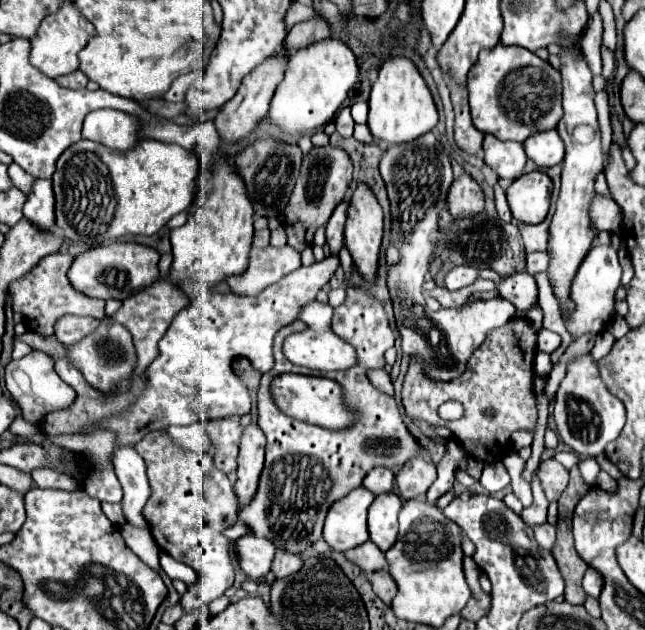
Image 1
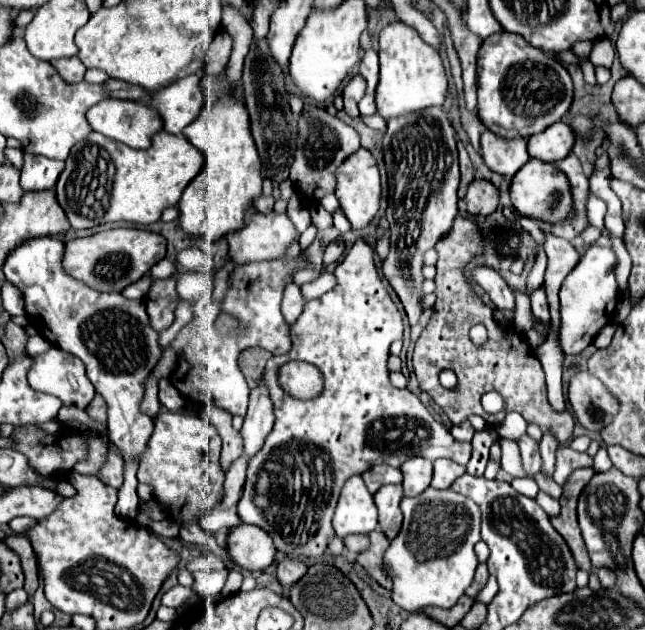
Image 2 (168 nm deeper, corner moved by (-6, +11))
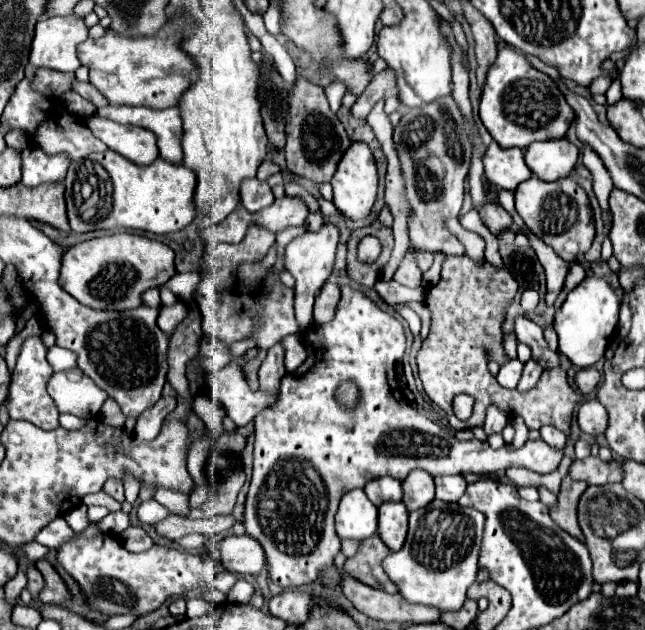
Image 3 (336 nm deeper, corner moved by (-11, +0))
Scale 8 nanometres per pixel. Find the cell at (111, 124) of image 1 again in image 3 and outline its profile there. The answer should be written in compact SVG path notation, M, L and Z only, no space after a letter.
M92 116L88 128L96 138L100 138L110 150L128 158L138 166L148 166L158 158L156 136L140 126L116 124L106 118Z

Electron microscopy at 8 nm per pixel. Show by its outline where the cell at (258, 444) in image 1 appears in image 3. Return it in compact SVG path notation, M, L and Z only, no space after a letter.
M282 342L274 344L268 350L268 356L262 362L258 374L260 374L260 390L276 394L278 388L280 388L280 380L286 374L286 368L284 368L284 346L282 346Z

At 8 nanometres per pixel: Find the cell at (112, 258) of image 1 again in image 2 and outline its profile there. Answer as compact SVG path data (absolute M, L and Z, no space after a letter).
M109 229L65 243L65 271L95 291L123 291L165 257L165 239L143 229Z

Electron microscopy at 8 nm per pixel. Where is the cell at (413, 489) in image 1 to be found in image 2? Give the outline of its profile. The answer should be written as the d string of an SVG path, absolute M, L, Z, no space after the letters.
M409 457L401 465L401 473L403 473L405 497L417 497L431 485L433 463L423 457Z

